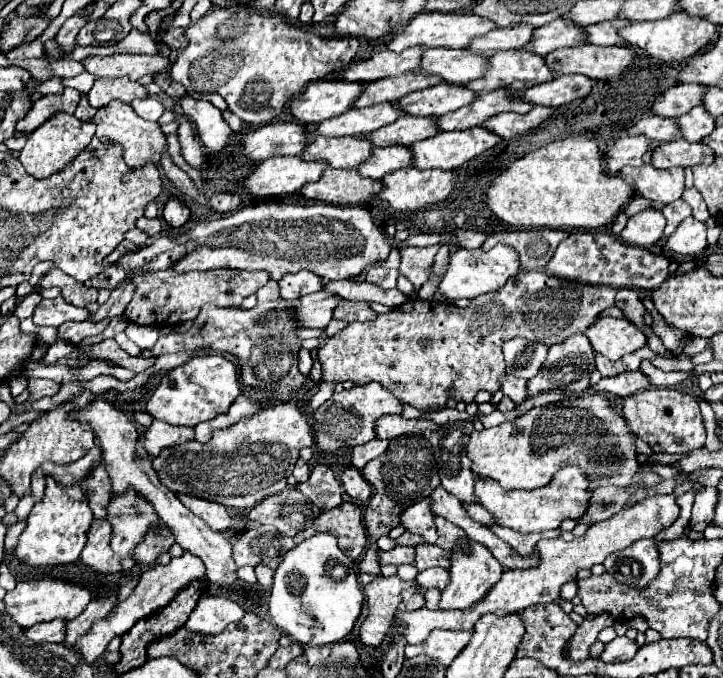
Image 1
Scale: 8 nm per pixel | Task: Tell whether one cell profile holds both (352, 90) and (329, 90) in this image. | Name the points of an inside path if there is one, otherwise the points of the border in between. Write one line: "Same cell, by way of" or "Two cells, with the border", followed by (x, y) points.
Same cell, by way of (341, 90)

